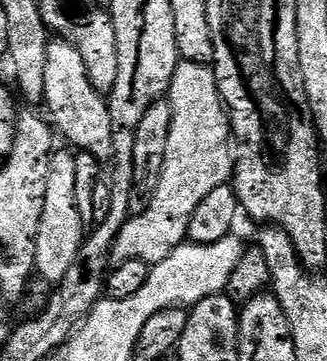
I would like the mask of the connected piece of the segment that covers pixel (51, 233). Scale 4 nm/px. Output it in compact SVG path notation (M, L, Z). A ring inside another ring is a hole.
M55 151L48 166L48 186L44 189L44 212L40 214L40 230L36 234L37 275L45 278L51 286L57 286L68 274L72 262L84 239L84 225L80 210L76 206L76 162L75 153Z

